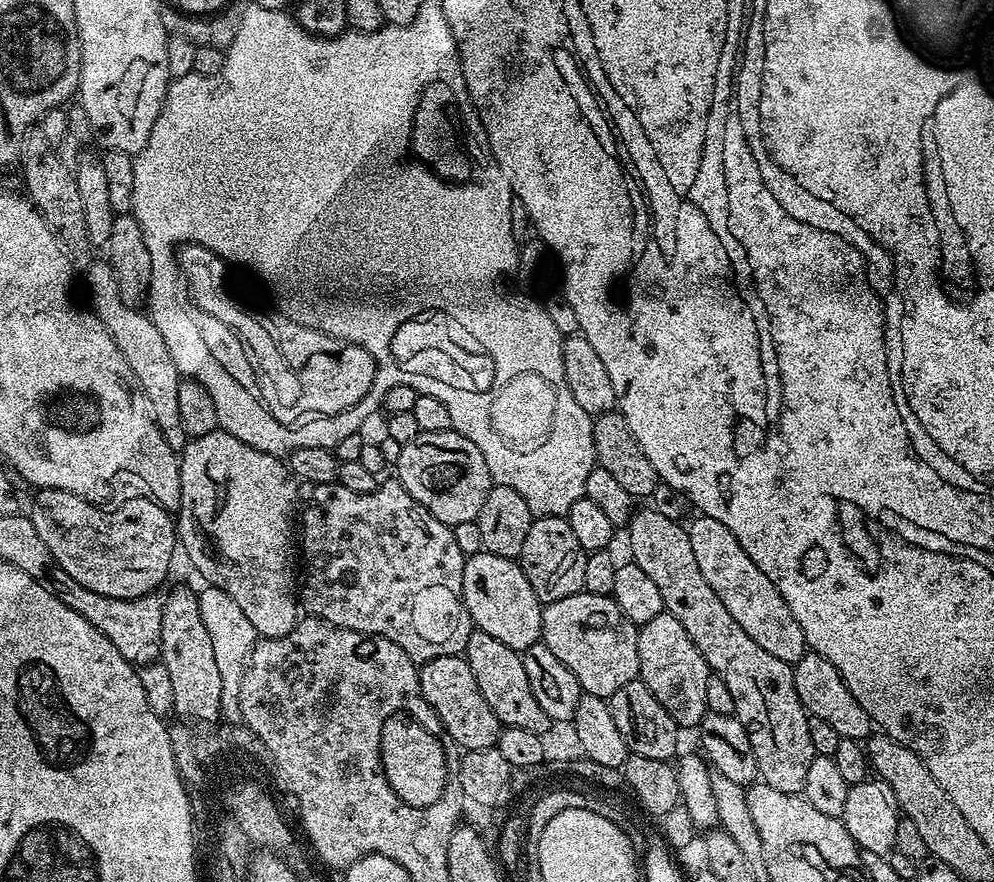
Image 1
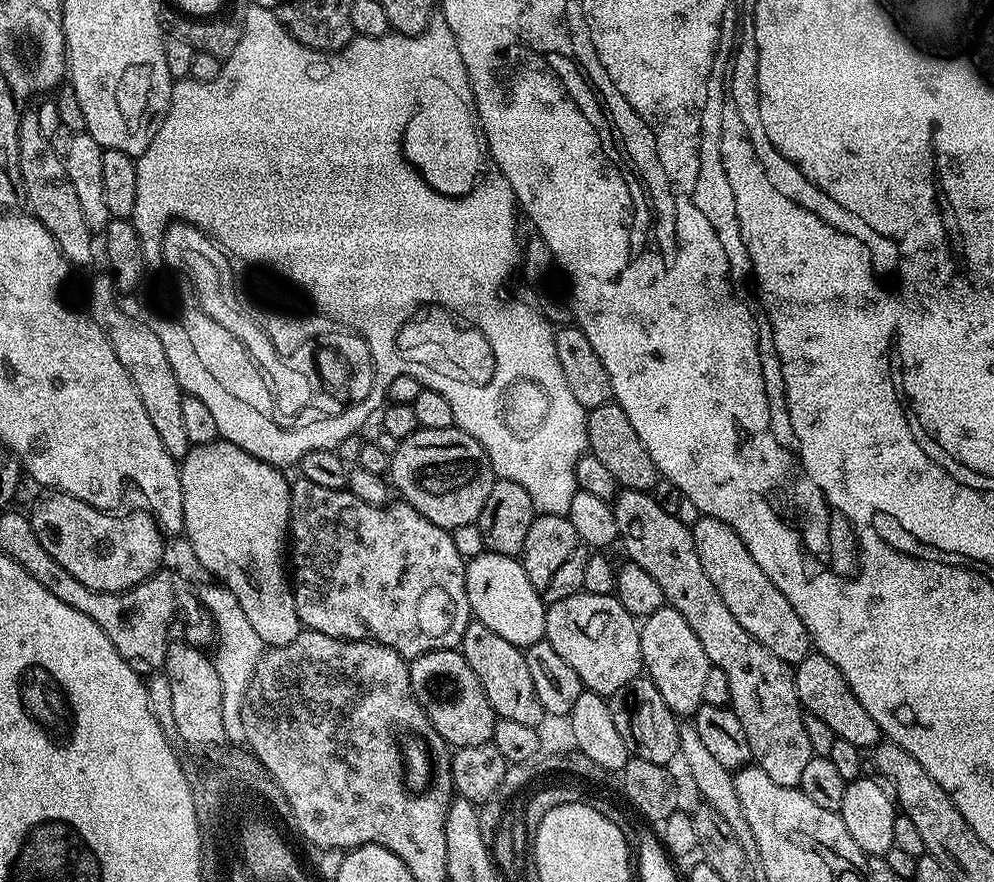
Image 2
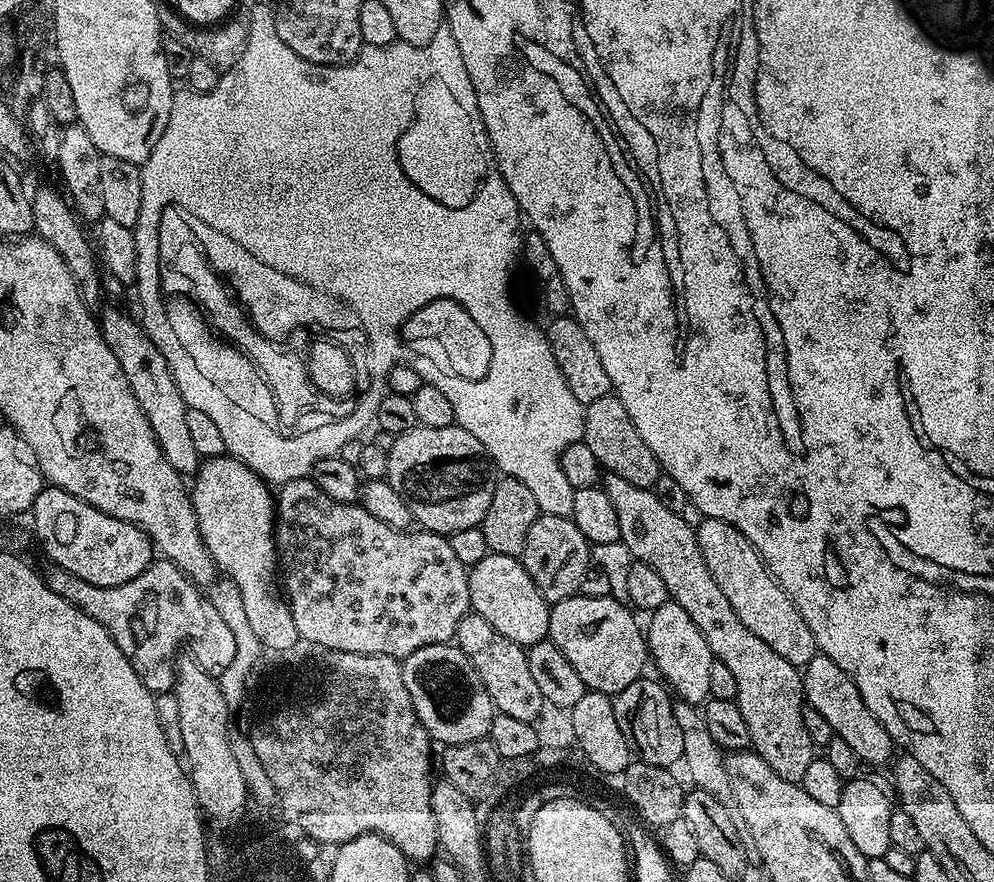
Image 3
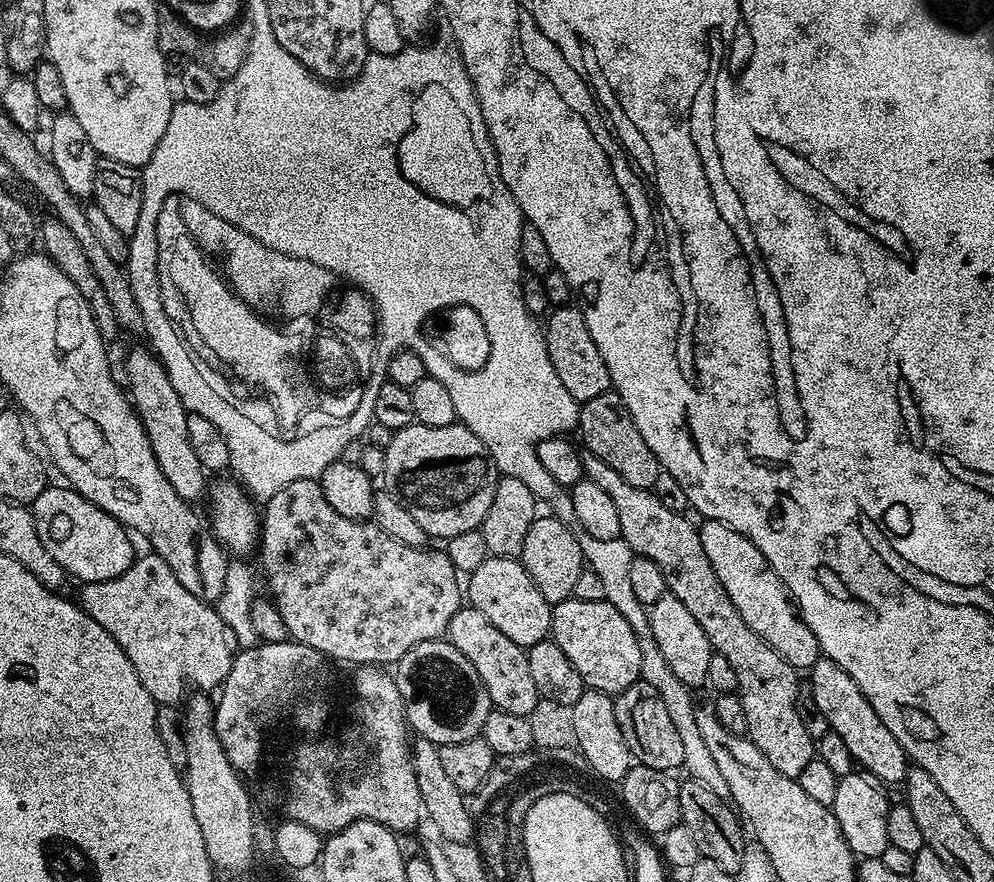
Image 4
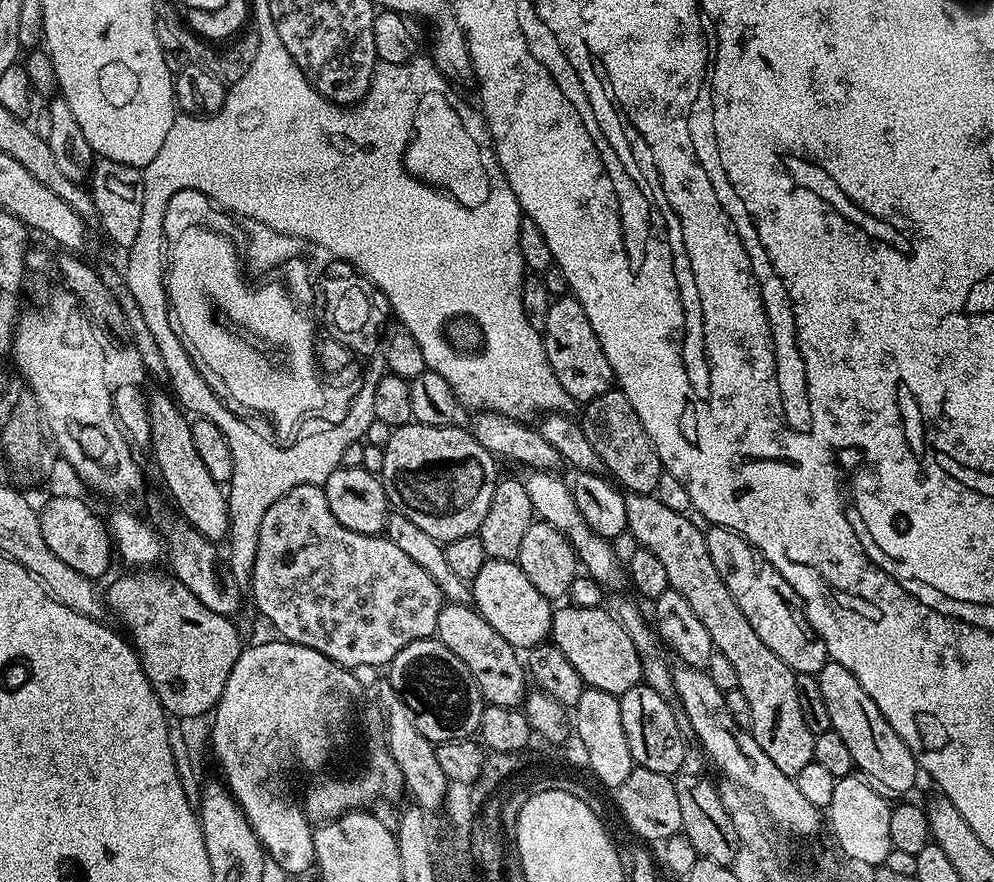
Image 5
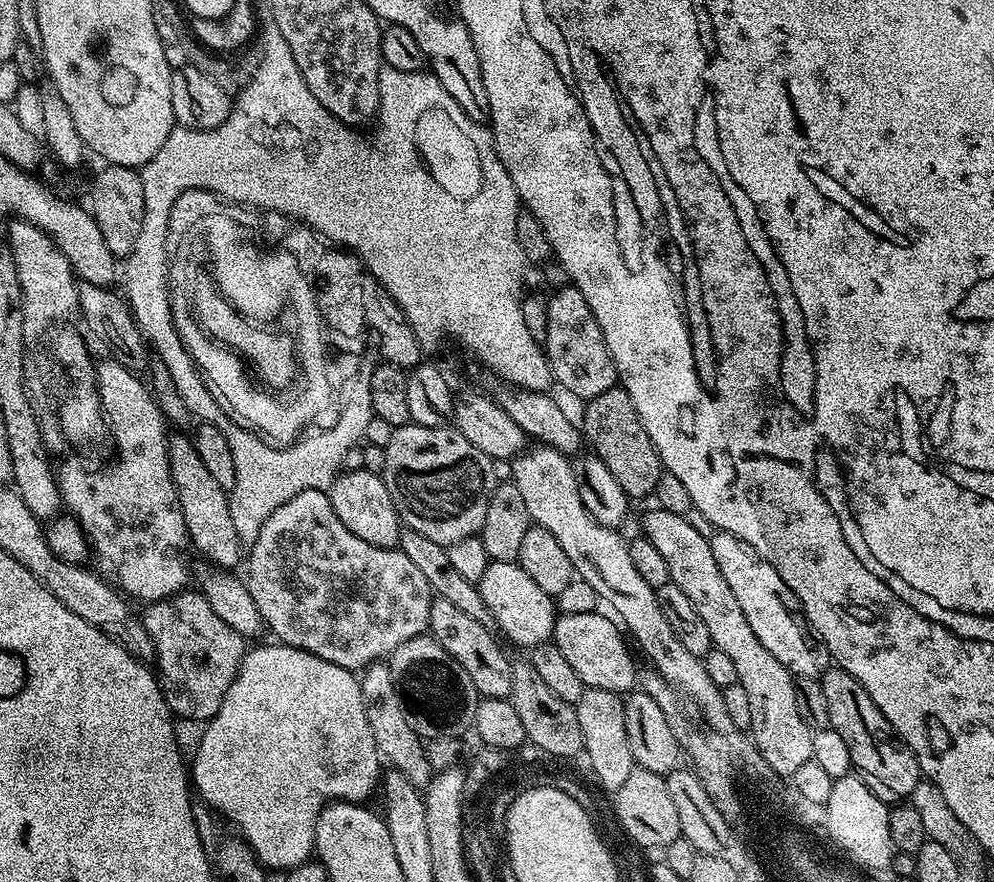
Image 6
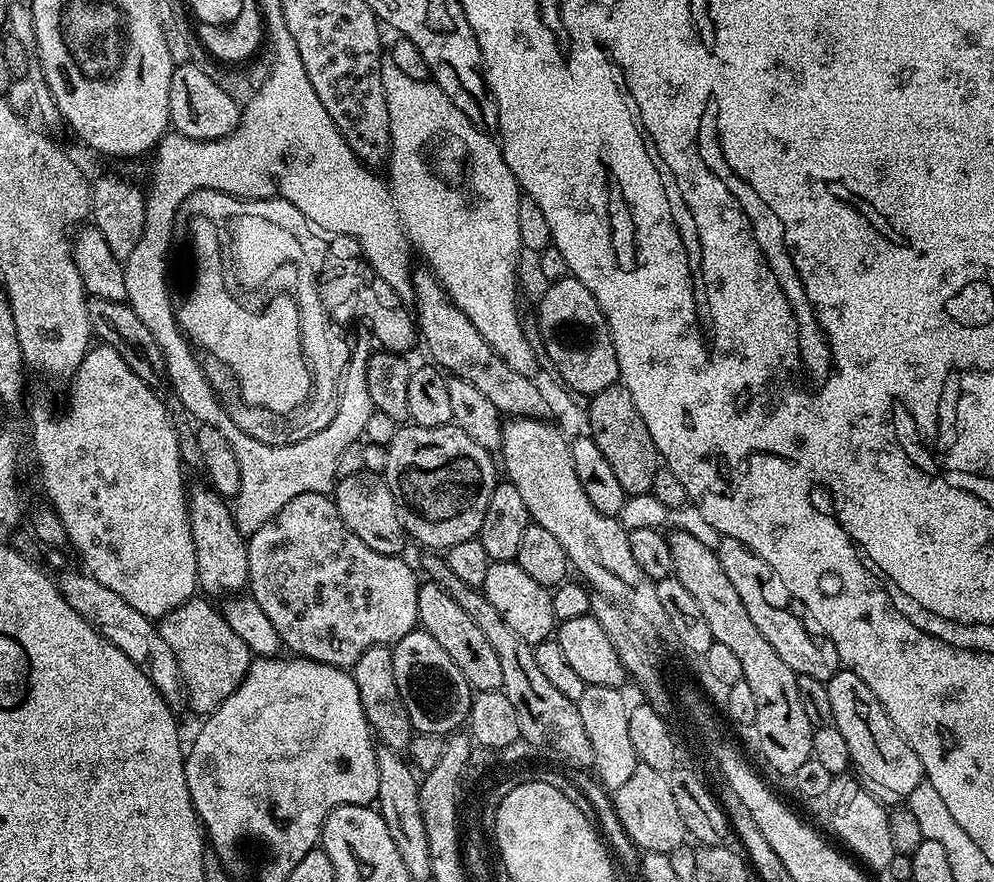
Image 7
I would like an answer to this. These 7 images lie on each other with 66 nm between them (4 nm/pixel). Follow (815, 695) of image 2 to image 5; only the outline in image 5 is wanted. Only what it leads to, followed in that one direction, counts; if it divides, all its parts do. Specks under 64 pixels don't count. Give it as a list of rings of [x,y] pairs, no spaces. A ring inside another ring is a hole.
[[[830,659],[826,662],[826,666],[822,666],[822,670],[816,673],[815,678],[818,682],[818,690],[822,690],[822,702],[826,702],[826,711],[830,713],[832,731],[838,734],[838,738],[842,738],[842,742],[846,742],[846,746],[850,750],[850,758],[854,758],[856,768],[869,781],[875,782],[881,789],[887,790],[889,793],[910,791],[916,784],[916,776],[918,777],[918,765],[914,754],[910,750],[910,746],[906,746],[906,742],[902,742],[902,738],[898,738],[898,734],[894,734],[894,726],[890,726],[890,722],[886,722],[882,710],[878,710],[878,706],[874,706],[874,698],[870,698],[870,694],[866,694],[866,690],[862,690],[862,686],[858,686],[858,678],[854,678],[854,674],[850,674],[850,670],[846,670],[846,666]]]

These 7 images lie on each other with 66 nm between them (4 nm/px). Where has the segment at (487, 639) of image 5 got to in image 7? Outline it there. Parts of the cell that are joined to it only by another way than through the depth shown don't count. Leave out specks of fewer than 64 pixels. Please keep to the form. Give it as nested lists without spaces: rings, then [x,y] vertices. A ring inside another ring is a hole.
[[[431,582],[421,583],[418,590],[418,618],[419,627],[429,632],[450,654],[454,666],[462,670],[466,682],[476,692],[498,692],[502,689],[502,665],[498,662],[498,654],[494,654],[494,646],[490,646],[489,640],[484,637],[482,630],[478,630],[475,622],[462,611],[462,606],[442,590],[442,586]]]

